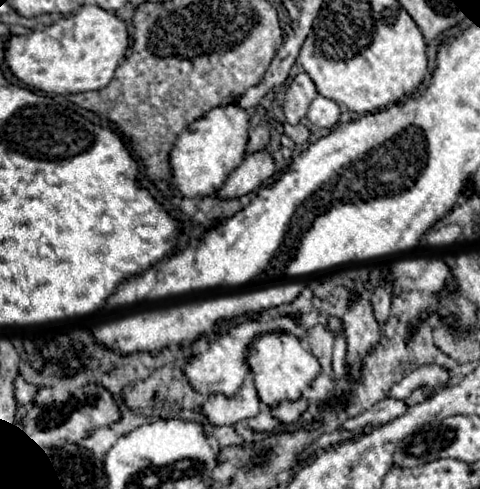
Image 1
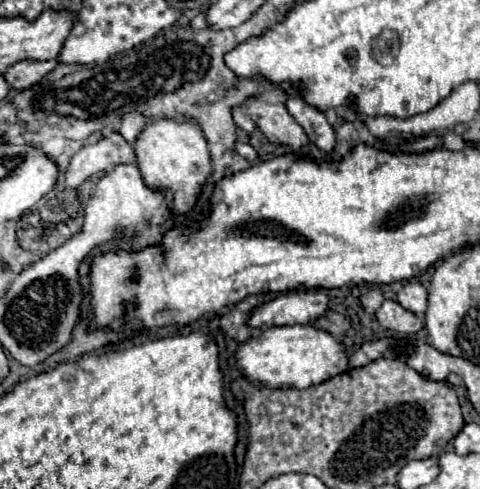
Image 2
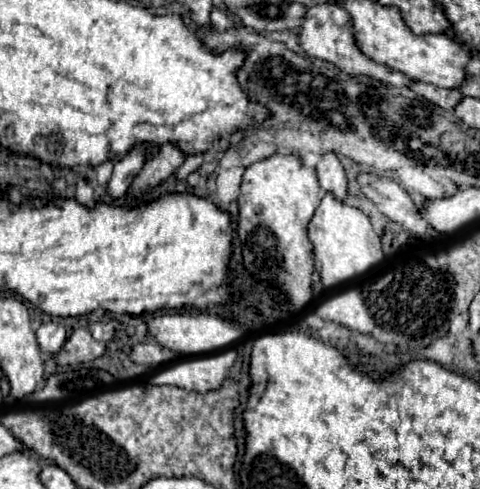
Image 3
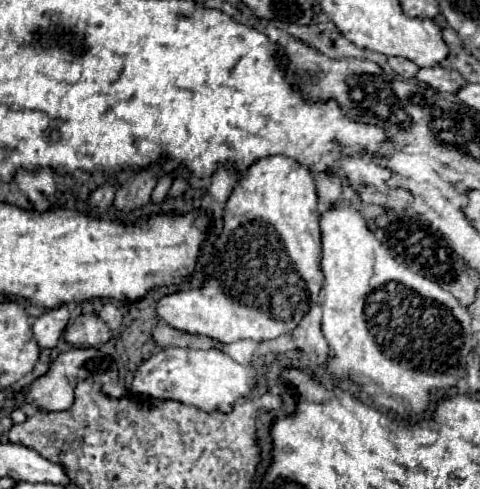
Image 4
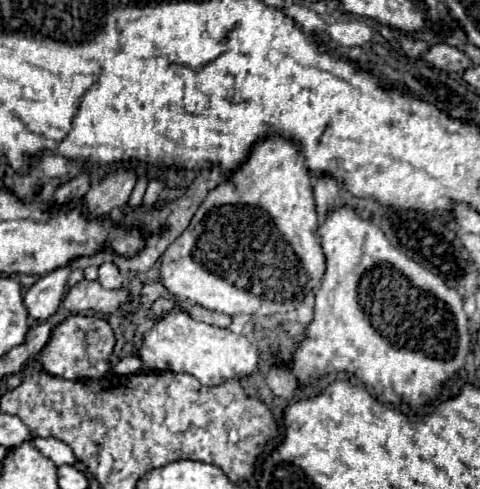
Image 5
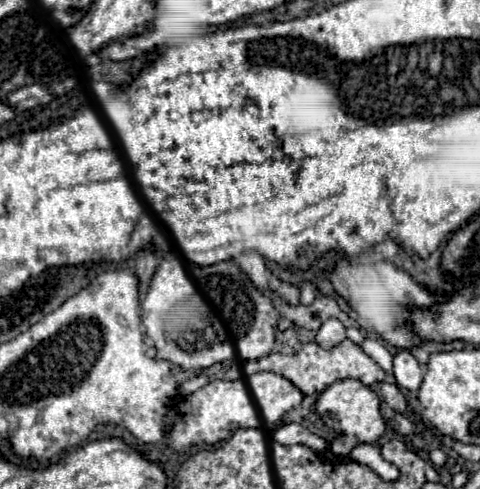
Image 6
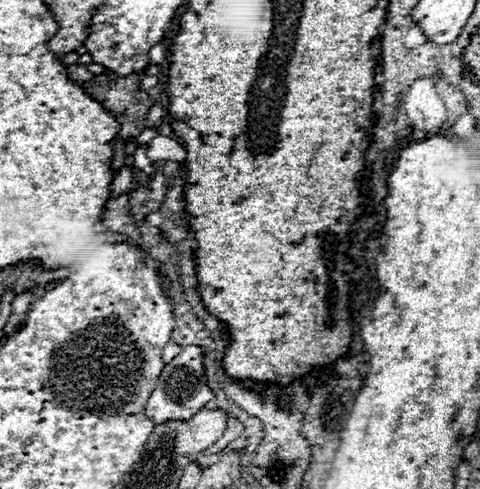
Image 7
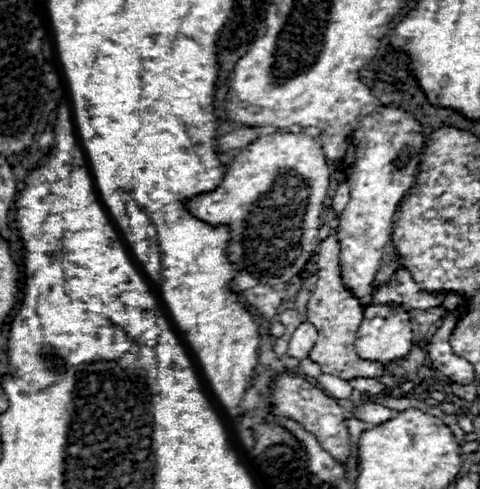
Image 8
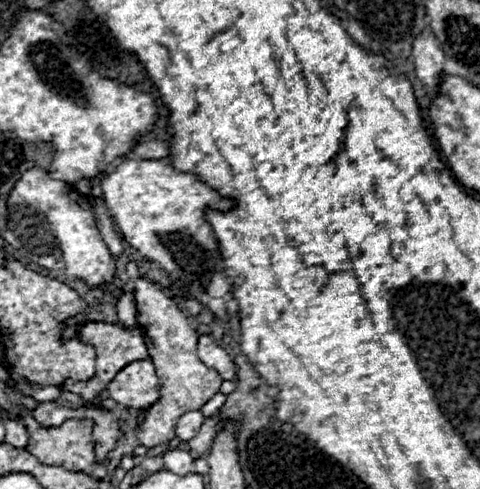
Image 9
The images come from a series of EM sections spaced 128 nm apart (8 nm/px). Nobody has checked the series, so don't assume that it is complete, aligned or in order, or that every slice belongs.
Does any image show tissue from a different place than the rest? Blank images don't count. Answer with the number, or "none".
7

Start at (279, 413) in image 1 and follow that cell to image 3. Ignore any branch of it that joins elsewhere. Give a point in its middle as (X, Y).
(331, 176)

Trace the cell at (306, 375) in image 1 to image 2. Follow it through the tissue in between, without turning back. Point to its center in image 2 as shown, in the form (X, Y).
(173, 156)

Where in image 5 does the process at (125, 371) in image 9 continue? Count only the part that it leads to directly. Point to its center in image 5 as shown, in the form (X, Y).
(79, 349)

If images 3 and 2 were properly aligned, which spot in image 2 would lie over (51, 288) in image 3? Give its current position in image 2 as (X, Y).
(409, 258)

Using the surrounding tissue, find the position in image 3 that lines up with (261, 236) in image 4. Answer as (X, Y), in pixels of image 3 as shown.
(266, 249)

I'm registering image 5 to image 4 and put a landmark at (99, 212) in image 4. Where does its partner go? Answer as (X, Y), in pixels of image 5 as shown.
(92, 180)

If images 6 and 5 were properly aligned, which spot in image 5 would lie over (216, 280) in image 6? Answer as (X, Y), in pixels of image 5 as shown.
(231, 220)

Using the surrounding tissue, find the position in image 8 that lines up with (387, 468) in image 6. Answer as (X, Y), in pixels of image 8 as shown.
(457, 368)

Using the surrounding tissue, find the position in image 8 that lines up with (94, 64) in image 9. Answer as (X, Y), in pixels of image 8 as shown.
(277, 19)

